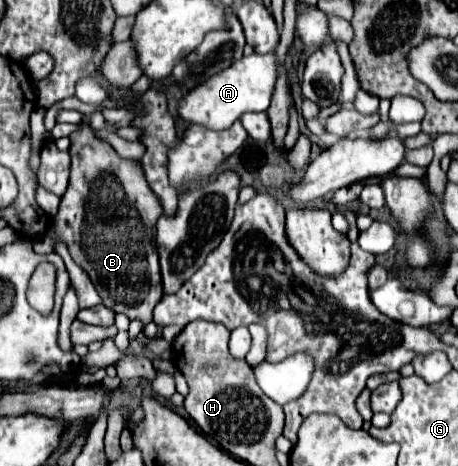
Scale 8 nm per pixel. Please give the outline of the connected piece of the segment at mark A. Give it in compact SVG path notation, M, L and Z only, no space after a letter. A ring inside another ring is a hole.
M275 53L247 55L235 61L231 67L223 69L221 73L215 73L213 77L209 77L209 81L203 81L201 85L197 85L193 93L183 95L177 103L177 113L185 123L191 123L191 125L203 125L209 129L231 127L237 119L241 119L243 113L267 111L275 89L277 73L279 73L279 67L277 67Z

